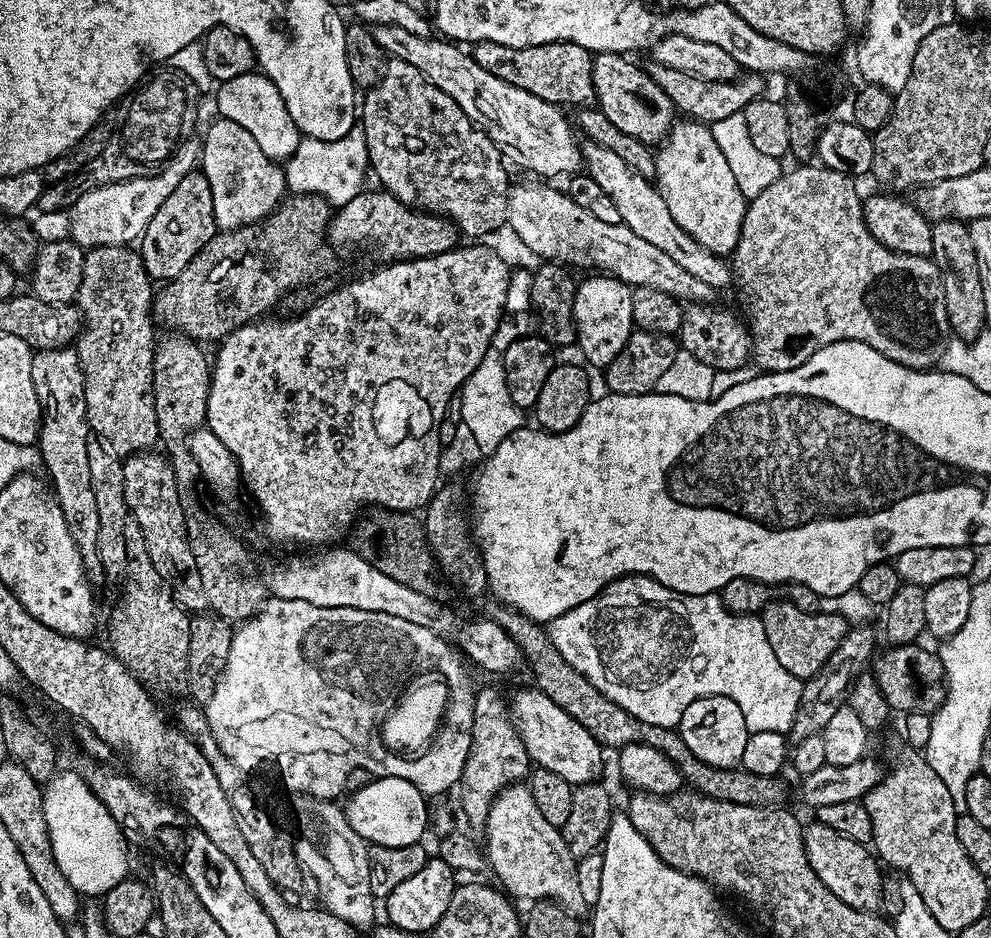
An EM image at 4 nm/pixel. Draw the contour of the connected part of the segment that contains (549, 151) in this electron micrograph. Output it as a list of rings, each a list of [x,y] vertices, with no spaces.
[[[374,24],[371,25],[370,31],[374,42],[378,42],[380,49],[391,59],[410,62],[410,66],[417,68],[429,82],[438,86],[438,90],[450,94],[450,98],[454,98],[454,102],[458,102],[458,106],[462,106],[466,118],[470,118],[477,128],[481,128],[495,142],[505,161],[512,163],[513,160],[518,167],[528,171],[525,173],[535,174],[540,178],[564,175],[567,177],[569,174],[581,171],[582,148],[579,143],[576,145],[577,133],[574,128],[574,133],[572,133],[567,118],[560,113],[563,111],[557,105],[546,102],[526,90],[518,90],[518,86],[510,86],[510,82],[502,82],[502,78],[498,78],[498,74],[490,74],[490,70],[482,70],[482,66],[478,66],[478,62],[474,62],[472,55],[465,51],[459,43],[449,42],[444,38],[410,34],[410,30],[402,30],[402,26]]]

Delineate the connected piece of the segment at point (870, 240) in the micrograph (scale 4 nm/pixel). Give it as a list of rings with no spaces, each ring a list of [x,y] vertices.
[[[796,166],[793,172],[785,171],[776,181],[771,182],[762,194],[749,199],[744,209],[744,222],[740,231],[740,238],[736,251],[731,253],[730,267],[735,279],[740,280],[740,292],[744,295],[744,304],[748,307],[748,320],[752,347],[754,349],[754,364],[760,367],[761,373],[765,372],[789,372],[798,366],[802,366],[818,350],[830,346],[839,340],[857,340],[868,344],[878,354],[886,354],[894,362],[898,362],[907,368],[931,369],[939,365],[940,356],[944,352],[950,339],[950,329],[946,318],[946,298],[944,297],[944,277],[935,260],[926,256],[914,254],[902,254],[882,246],[864,221],[864,206],[861,193],[856,193],[857,181],[853,177],[842,174],[838,170],[830,170],[823,166]]]

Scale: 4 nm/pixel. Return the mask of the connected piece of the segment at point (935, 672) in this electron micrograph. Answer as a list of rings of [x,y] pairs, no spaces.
[[[900,644],[887,647],[873,659],[872,675],[882,696],[895,713],[926,713],[931,715],[945,700],[947,685],[939,653],[920,647],[920,644]]]

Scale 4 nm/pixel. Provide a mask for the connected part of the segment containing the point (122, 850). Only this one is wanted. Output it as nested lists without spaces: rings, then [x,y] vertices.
[[[61,771],[49,780],[44,793],[44,817],[50,834],[50,842],[54,858],[58,862],[58,870],[66,876],[66,882],[74,886],[74,890],[88,898],[100,898],[109,892],[118,882],[122,882],[128,875],[128,844],[126,833],[121,821],[115,820],[106,810],[106,806],[92,793],[87,779],[76,772]]]

